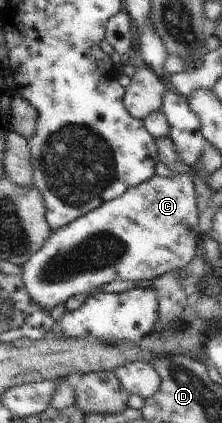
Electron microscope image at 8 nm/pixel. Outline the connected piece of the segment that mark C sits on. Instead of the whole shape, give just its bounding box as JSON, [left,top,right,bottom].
[23,173,200,314]

